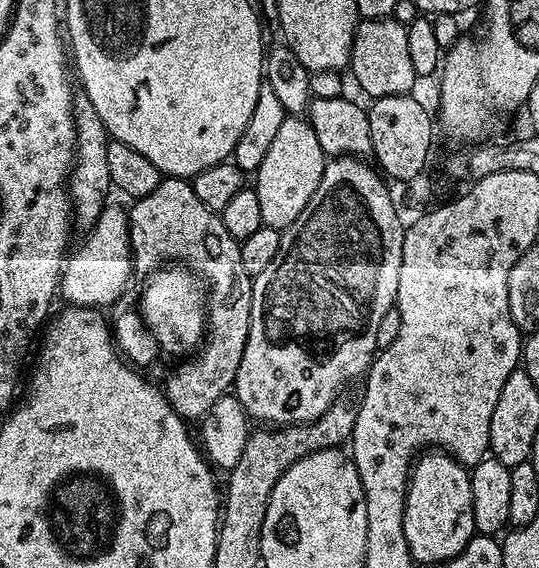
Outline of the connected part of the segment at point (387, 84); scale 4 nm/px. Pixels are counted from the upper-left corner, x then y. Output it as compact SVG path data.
M365 19L355 28L353 45L351 46L351 62L349 64L350 78L357 81L357 85L372 100L390 95L406 95L412 90L411 86L417 82L413 69L413 61L409 58L409 37L407 28L396 19Z

